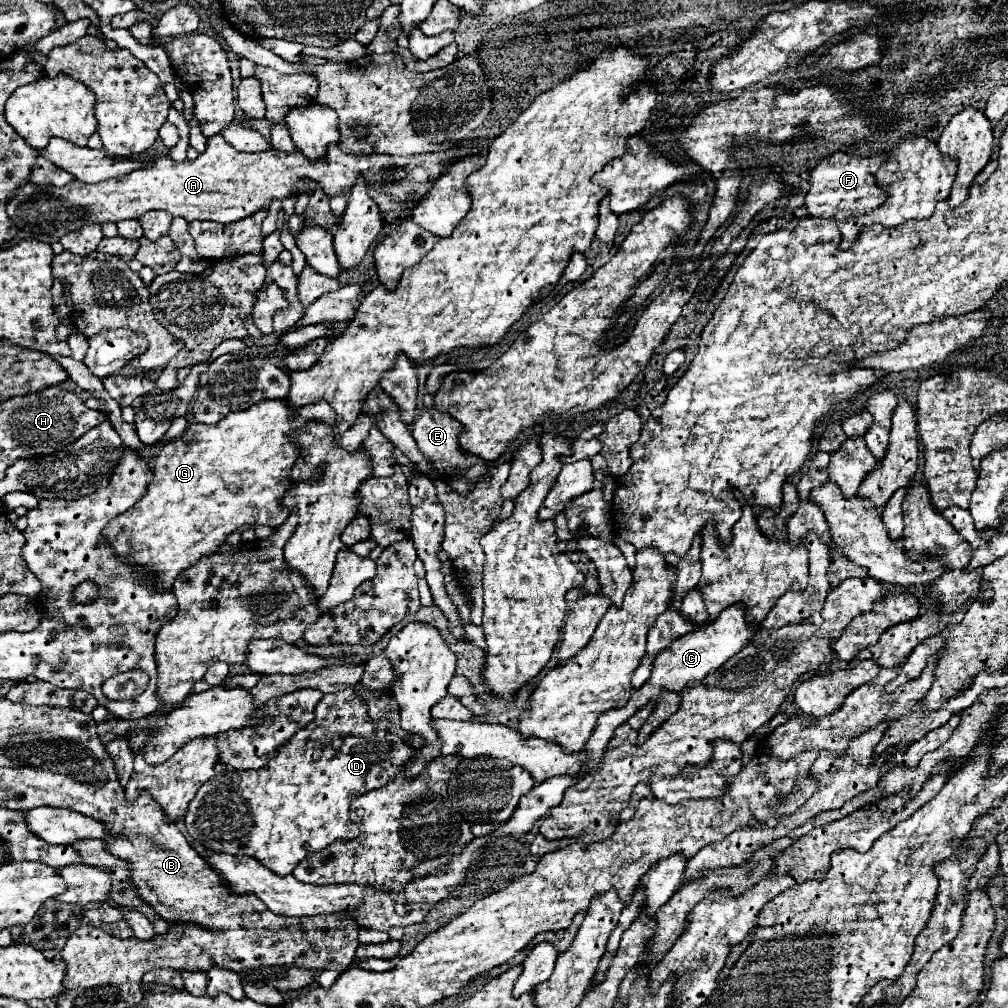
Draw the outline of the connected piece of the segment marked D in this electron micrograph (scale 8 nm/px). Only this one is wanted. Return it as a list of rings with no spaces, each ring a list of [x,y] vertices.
[[[345,688],[335,694],[325,694],[315,710],[315,720],[301,728],[289,742],[279,748],[277,758],[269,760],[259,770],[235,770],[217,774],[207,780],[189,802],[185,828],[191,838],[207,850],[227,852],[235,856],[253,856],[279,876],[287,876],[311,852],[327,848],[335,840],[353,840],[359,828],[349,820],[349,804],[355,796],[373,788],[385,786],[413,756],[413,748],[405,740],[387,732],[385,724],[373,722],[367,716],[367,706]]]

